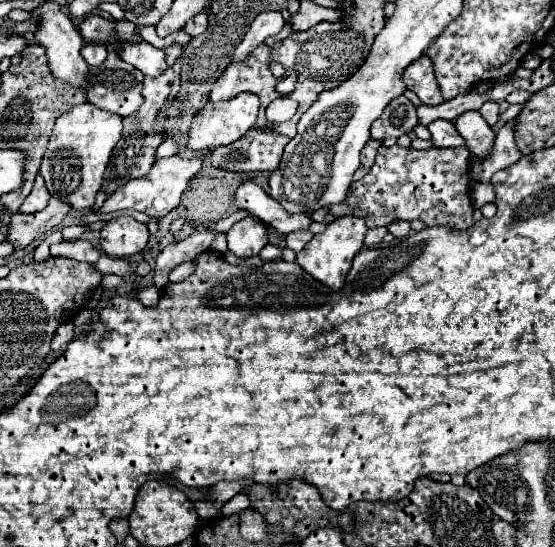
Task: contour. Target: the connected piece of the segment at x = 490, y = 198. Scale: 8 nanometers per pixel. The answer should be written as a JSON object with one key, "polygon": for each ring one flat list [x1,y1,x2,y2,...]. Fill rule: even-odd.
{"polygon":[[476,183,474,185,474,191,472,191,472,201,474,201,474,205,480,209,482,205,486,205,486,203,494,203,494,199,496,199,496,191,494,191,494,187,490,185,490,183]]}

